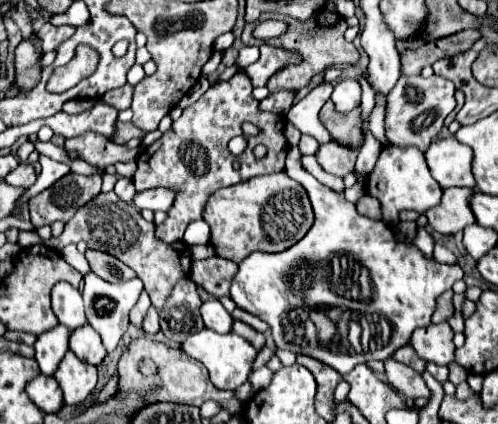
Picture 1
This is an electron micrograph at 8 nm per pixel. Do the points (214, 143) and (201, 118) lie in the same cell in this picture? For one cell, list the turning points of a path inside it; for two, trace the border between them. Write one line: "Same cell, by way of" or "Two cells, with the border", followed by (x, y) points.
Same cell, by way of (201, 135)

